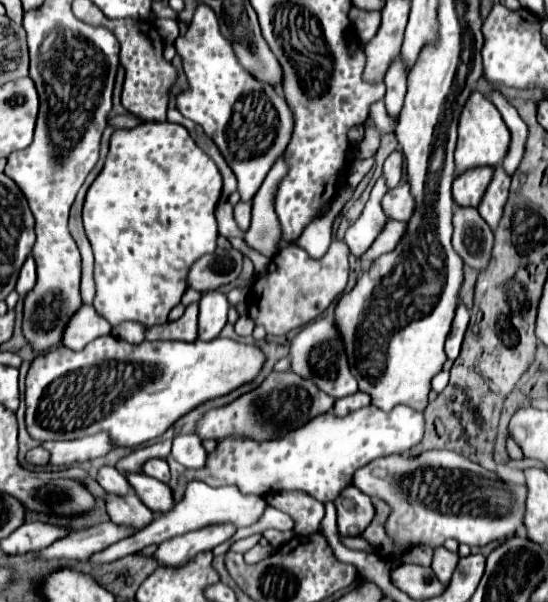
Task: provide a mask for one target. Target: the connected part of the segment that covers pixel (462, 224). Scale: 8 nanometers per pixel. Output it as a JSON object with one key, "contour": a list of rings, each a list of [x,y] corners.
{"contour":[[[453,207],[453,249],[475,271],[485,271],[493,251],[493,231],[477,211]]]}

